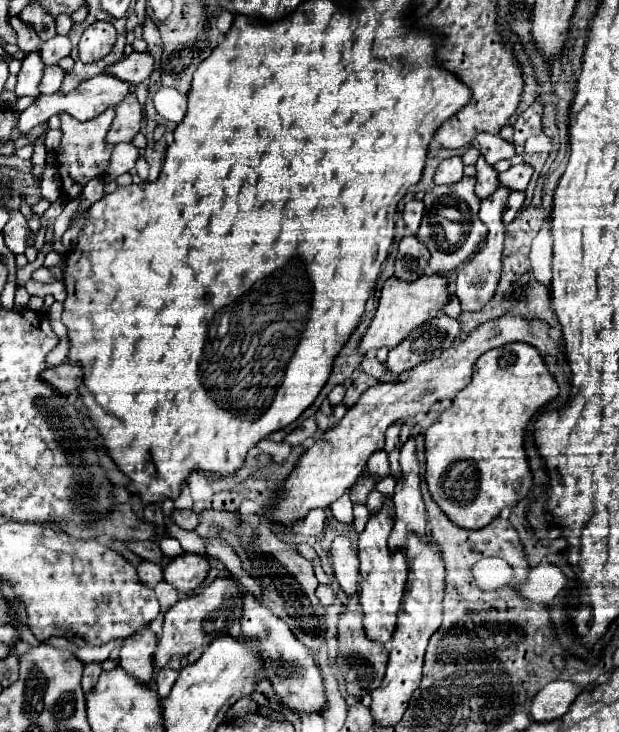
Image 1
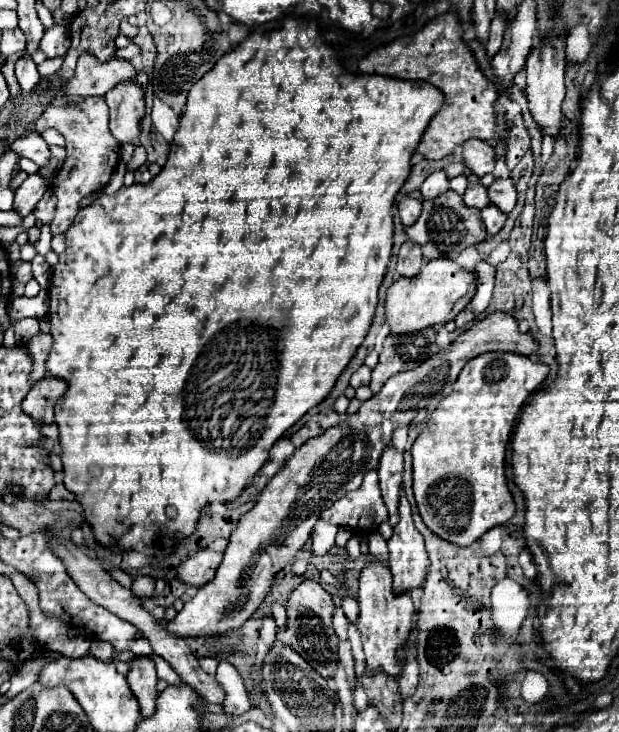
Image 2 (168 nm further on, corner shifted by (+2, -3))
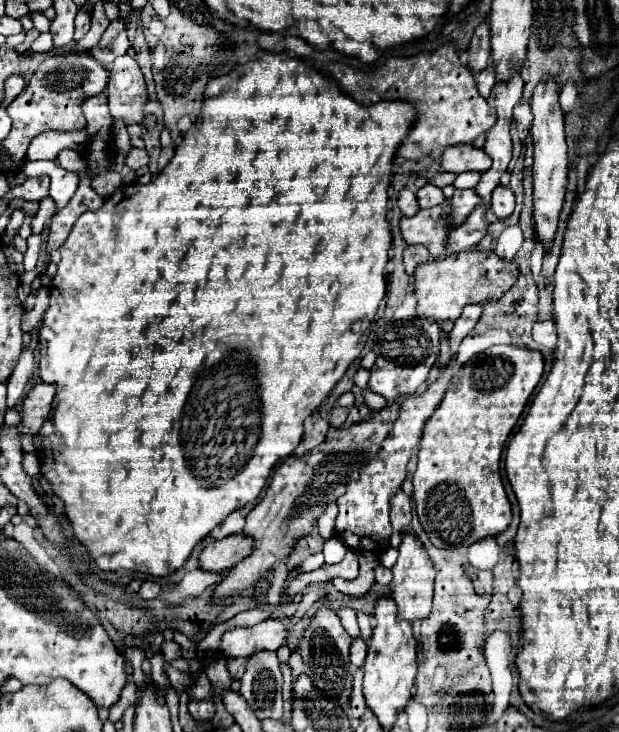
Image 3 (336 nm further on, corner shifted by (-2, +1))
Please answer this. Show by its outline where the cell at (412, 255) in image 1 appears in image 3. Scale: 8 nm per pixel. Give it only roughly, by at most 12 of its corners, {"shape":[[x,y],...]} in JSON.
{"shape":[[405,247],[403,263],[407,275],[413,275],[417,265],[429,261],[425,247]]}

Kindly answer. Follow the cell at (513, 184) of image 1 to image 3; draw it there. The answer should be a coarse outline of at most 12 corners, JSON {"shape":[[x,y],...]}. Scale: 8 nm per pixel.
{"shape":[[509,187],[493,191],[491,211],[507,219],[515,209],[515,195]]}

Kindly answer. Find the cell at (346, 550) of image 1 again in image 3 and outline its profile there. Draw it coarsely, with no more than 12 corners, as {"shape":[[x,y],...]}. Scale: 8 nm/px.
{"shape":[[357,613],[361,639],[369,643],[373,635],[371,617]]}

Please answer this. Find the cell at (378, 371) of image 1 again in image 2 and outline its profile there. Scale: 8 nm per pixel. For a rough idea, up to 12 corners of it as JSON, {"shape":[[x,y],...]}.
{"shape":[[361,365],[351,375],[351,387],[369,385],[371,369]]}

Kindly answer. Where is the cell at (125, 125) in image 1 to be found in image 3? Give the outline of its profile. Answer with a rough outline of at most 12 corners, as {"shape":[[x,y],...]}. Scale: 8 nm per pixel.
{"shape":[[135,59],[109,67],[109,111],[125,125],[143,121],[145,79]]}

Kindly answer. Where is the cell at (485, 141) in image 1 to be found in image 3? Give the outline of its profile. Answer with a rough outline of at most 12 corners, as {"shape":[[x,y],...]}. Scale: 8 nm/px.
{"shape":[[471,145],[447,147],[439,171],[483,173],[491,159]]}

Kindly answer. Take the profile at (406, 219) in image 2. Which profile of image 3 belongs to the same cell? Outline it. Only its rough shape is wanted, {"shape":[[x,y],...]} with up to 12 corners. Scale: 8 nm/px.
{"shape":[[407,187],[399,191],[397,205],[403,215],[419,211],[415,193]]}

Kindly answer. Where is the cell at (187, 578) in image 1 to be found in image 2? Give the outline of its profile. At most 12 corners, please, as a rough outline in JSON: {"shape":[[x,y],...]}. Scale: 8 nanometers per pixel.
{"shape":[[201,549],[187,557],[177,577],[185,585],[209,583],[223,555]]}

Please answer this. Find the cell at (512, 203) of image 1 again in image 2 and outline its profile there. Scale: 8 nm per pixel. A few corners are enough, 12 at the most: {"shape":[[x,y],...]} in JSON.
{"shape":[[495,205],[481,211],[489,235],[499,233],[507,213]]}

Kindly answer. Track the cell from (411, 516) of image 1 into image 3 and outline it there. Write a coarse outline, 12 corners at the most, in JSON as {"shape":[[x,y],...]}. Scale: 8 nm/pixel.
{"shape":[[405,533],[389,597],[397,617],[431,611],[435,567],[417,537]]}

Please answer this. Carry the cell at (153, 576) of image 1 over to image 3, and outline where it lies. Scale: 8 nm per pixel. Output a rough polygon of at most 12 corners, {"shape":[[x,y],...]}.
{"shape":[[143,581],[137,595],[155,599],[161,591],[159,583]]}

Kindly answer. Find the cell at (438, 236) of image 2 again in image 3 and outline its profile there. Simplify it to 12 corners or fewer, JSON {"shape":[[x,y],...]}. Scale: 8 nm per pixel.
{"shape":[[449,201],[401,217],[405,245],[445,257]]}

